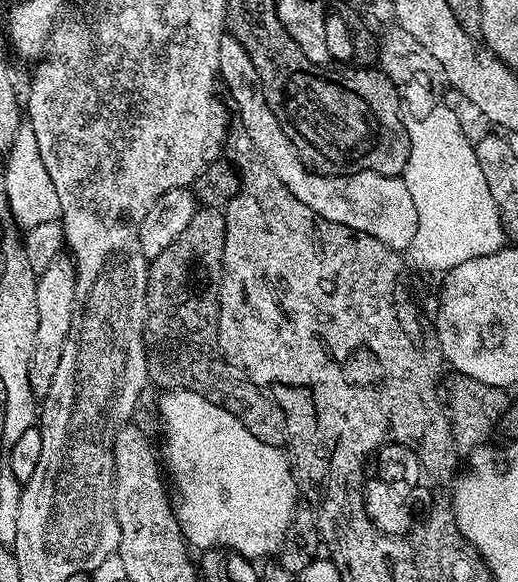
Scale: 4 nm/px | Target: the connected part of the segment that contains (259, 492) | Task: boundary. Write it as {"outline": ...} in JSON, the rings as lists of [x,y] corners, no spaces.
{"outline":[[[167,391],[161,397],[162,404],[158,411],[162,414],[162,431],[166,434],[166,444],[162,449],[160,447],[160,455],[169,482],[174,482],[173,494],[178,494],[176,514],[186,543],[191,548],[198,547],[199,552],[225,549],[251,561],[259,561],[273,551],[274,554],[281,552],[296,510],[294,502],[300,499],[300,488],[294,478],[289,454],[282,447],[256,441],[256,437],[252,437],[252,433],[244,429],[239,419],[232,417],[232,413],[228,413],[220,405],[200,397],[200,393]]]}

